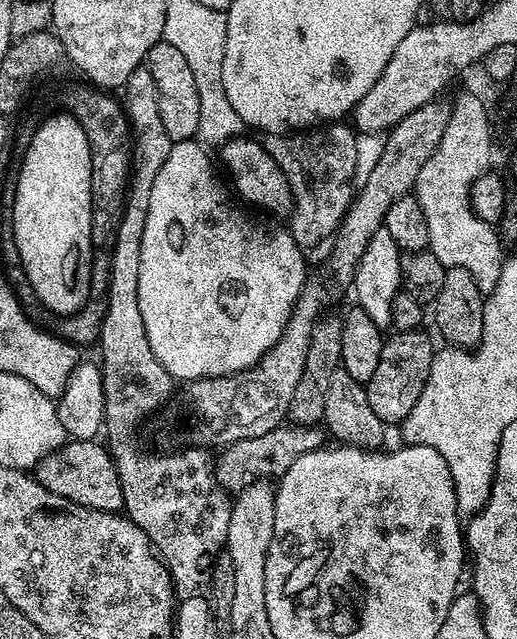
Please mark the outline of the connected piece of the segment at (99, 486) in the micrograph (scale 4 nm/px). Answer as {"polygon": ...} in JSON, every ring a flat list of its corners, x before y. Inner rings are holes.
{"polygon":[[70,439,58,453,47,456,38,465,35,469,35,477,38,483,45,486,51,493,77,502,86,508,114,513,124,509,124,494,121,490,119,475,116,474,115,461,108,447,96,439]]}

